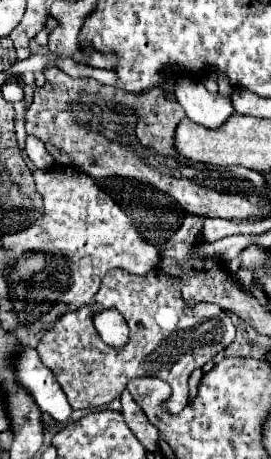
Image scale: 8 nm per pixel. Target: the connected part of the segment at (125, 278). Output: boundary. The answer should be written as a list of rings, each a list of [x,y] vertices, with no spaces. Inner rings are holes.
[[[160,267],[146,275],[110,271],[102,279],[102,287],[90,307],[86,305],[78,311],[66,313],[58,323],[54,323],[38,343],[36,351],[42,363],[52,369],[72,409],[106,407],[124,393],[130,379],[146,375],[158,377],[172,387],[170,399],[162,403],[164,411],[180,413],[188,405],[190,373],[200,369],[232,343],[234,325],[218,305],[196,303],[194,307],[188,307],[180,291],[178,277],[162,271]],[[96,309],[118,309],[124,315],[130,327],[130,341],[126,347],[112,349],[98,337],[92,323]]]

